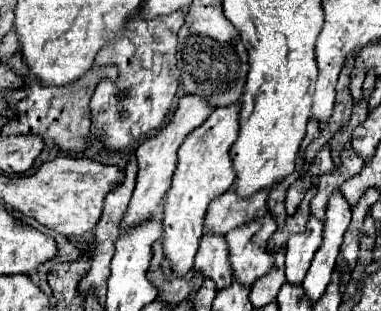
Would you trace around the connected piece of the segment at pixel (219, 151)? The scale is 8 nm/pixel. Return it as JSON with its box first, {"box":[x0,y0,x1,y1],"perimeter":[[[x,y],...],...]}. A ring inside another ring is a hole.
{"box":[164,106,240,278],"perimeter":[[[230,106],[230,110],[212,110],[208,120],[194,128],[178,150],[178,166],[172,176],[172,188],[168,190],[164,202],[164,258],[172,264],[176,278],[186,276],[194,266],[194,256],[198,252],[202,224],[206,208],[212,200],[228,192],[234,184],[234,168],[230,158],[230,146],[238,136],[238,110],[240,106]]]}

